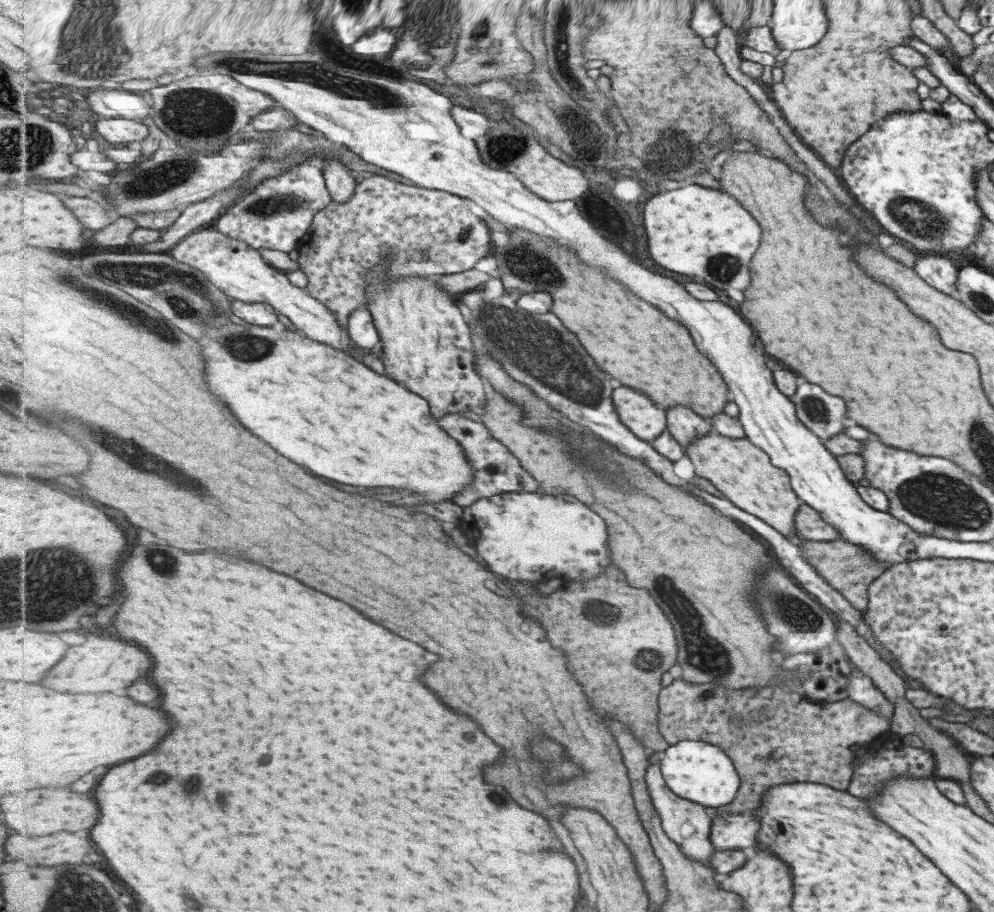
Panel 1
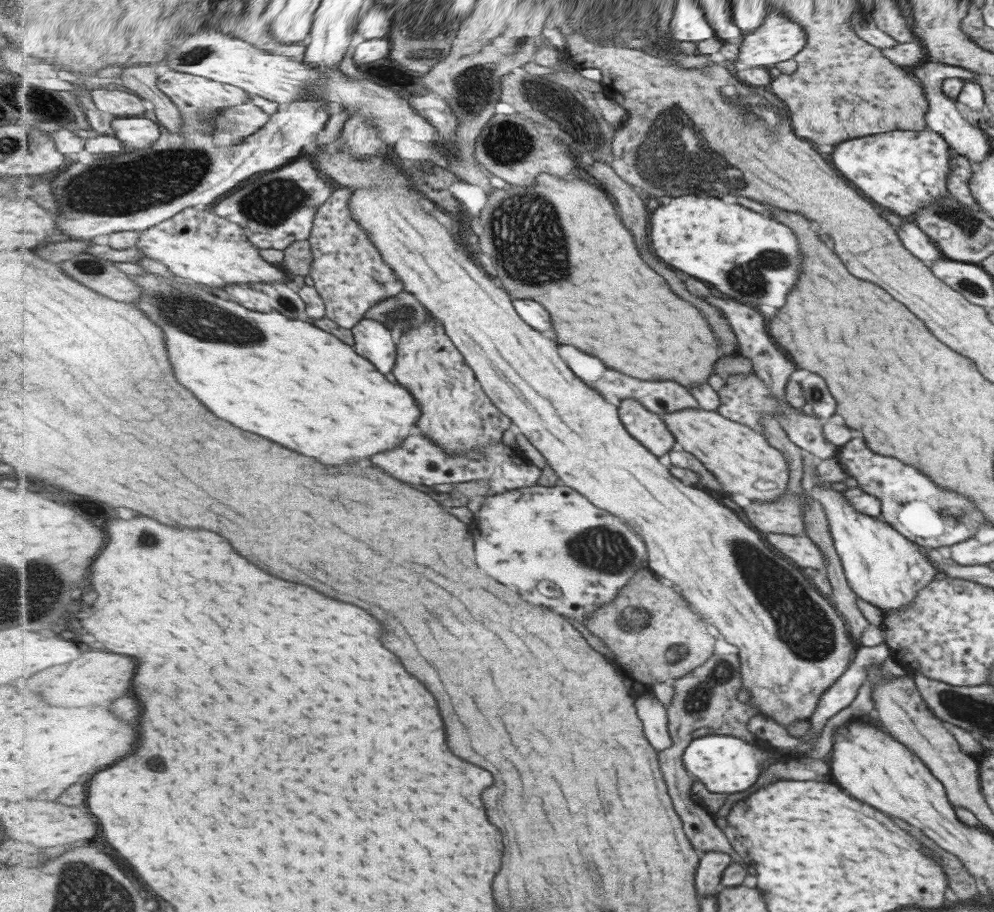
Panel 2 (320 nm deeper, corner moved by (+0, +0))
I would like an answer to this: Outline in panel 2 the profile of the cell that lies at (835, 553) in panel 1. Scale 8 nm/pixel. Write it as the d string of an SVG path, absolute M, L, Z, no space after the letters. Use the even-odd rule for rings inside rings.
M767 534L765 540L775 546L779 552L791 558L792 562L805 570L809 568L815 570L825 569L825 561L822 553L811 542L805 534L801 535L784 535L784 534Z

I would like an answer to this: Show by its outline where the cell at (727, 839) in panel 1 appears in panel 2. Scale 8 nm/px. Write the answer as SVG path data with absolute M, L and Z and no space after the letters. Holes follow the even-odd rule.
M709 851L702 853L699 859L695 888L699 894L717 894L722 872L731 865L732 858L724 852Z

